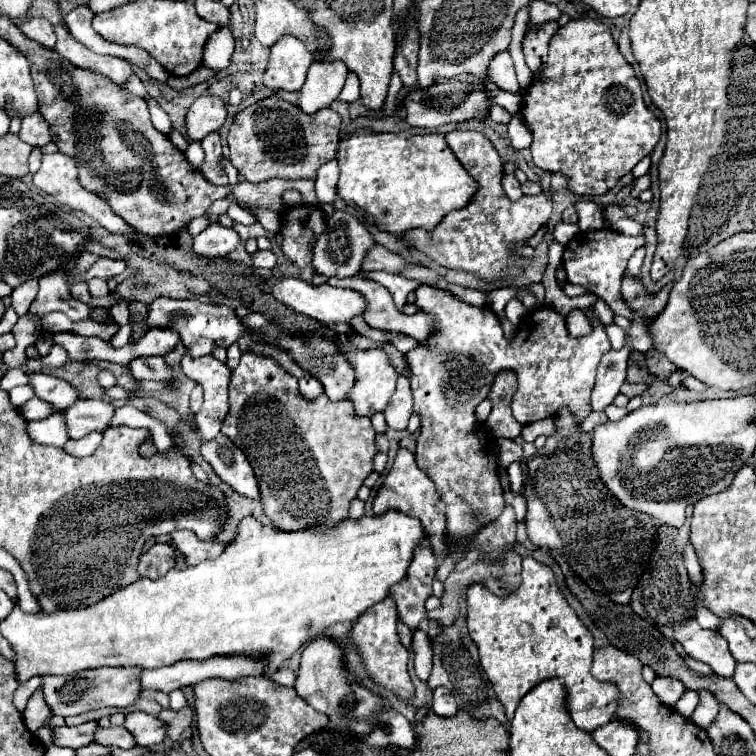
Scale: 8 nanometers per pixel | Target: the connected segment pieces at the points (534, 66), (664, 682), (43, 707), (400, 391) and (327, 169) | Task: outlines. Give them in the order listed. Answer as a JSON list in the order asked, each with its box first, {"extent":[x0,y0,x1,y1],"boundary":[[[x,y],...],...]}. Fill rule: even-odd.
[{"extent":[522,21,558,73],"boundary":[[[550,21],[550,23],[544,23],[538,31],[532,31],[524,37],[522,49],[524,49],[526,65],[532,69],[532,73],[538,73],[546,67],[548,43],[550,43],[552,35],[556,33],[556,29],[558,29],[558,23]]]},{"extent":[652,677,686,707],"boundary":[[[656,677],[652,683],[652,689],[654,689],[656,697],[668,707],[674,707],[674,703],[678,703],[678,699],[686,691],[682,681],[678,681],[674,677]]]},{"extent":[22,689,52,733],"boundary":[[[40,689],[30,697],[30,701],[28,701],[26,711],[22,713],[22,717],[24,717],[24,725],[26,725],[28,731],[32,731],[32,733],[36,733],[40,727],[48,725],[48,719],[52,717],[52,711],[50,711],[50,707],[44,703]]]},{"extent":[384,375,412,429],"boundary":[[[400,375],[394,395],[390,397],[390,403],[384,411],[386,423],[390,429],[406,429],[408,419],[412,415],[412,393],[410,393],[410,381]]]},{"extent":[314,161,339,203],"boundary":[[[330,161],[318,169],[314,183],[316,183],[316,195],[320,203],[334,203],[339,174],[337,161]]]}]

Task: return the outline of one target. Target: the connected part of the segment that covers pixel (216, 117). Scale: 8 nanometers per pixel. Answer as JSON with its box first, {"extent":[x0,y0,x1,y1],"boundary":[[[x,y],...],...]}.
{"extent":[186,97,226,141],"boundary":[[[198,97],[186,113],[186,137],[202,141],[226,121],[226,105],[220,97]]]}

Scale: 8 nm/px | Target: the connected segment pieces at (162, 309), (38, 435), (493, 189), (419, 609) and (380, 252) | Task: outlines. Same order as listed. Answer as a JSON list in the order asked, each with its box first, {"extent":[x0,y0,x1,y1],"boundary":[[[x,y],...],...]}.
[{"extent":[146,297,248,357],"boundary":[[[158,297],[154,299],[154,303],[150,305],[148,311],[148,319],[146,319],[148,327],[168,327],[180,333],[184,347],[190,355],[200,357],[212,353],[214,347],[222,345],[222,347],[230,347],[232,343],[238,341],[238,337],[246,337],[248,335],[248,327],[240,321],[240,317],[236,315],[236,311],[228,305],[212,305],[212,303],[202,303],[198,299],[186,299],[186,301],[178,301],[178,299],[166,299],[166,297]]]},{"extent":[28,411,68,447],"boundary":[[[62,411],[52,413],[50,417],[42,419],[40,425],[28,425],[28,437],[36,443],[42,443],[42,445],[64,447],[64,443],[68,441],[64,413]]]},{"extent":[404,131,552,281],"boundary":[[[452,131],[446,135],[448,147],[464,169],[478,181],[478,193],[464,209],[448,213],[440,225],[432,231],[412,229],[404,235],[418,251],[426,253],[438,265],[448,269],[462,269],[478,275],[484,281],[498,281],[502,277],[520,275],[520,257],[510,253],[510,245],[526,245],[526,239],[532,237],[540,227],[546,225],[552,213],[550,195],[522,197],[512,203],[502,189],[502,161],[492,143],[478,131]]]},{"extent":[390,545,436,629],"boundary":[[[426,545],[414,549],[414,559],[406,571],[402,583],[394,585],[390,597],[396,601],[398,615],[402,621],[416,629],[426,619],[424,603],[432,595],[432,581],[436,575],[436,555]]]},{"extent":[362,245,406,273],"boundary":[[[374,245],[368,255],[362,261],[362,269],[364,271],[388,271],[388,273],[398,273],[400,269],[406,267],[406,259],[402,259],[396,253],[390,253],[386,247],[382,245]]]}]

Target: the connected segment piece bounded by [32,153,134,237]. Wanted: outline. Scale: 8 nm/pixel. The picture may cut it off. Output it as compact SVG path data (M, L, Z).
M62 153L44 155L38 173L32 177L32 183L34 183L34 187L40 189L42 193L52 195L58 203L62 203L62 205L66 205L66 207L70 207L70 209L74 209L74 211L82 211L82 213L90 215L90 217L96 219L104 229L108 229L108 231L112 231L112 233L126 235L126 237L132 237L132 235L134 235L134 229L132 229L128 223L124 223L124 219L120 219L116 213L112 213L112 209L108 207L108 203L106 203L102 197L98 197L98 195L86 191L86 189L78 183L76 163L72 163L72 159L70 159L68 155L62 155Z

